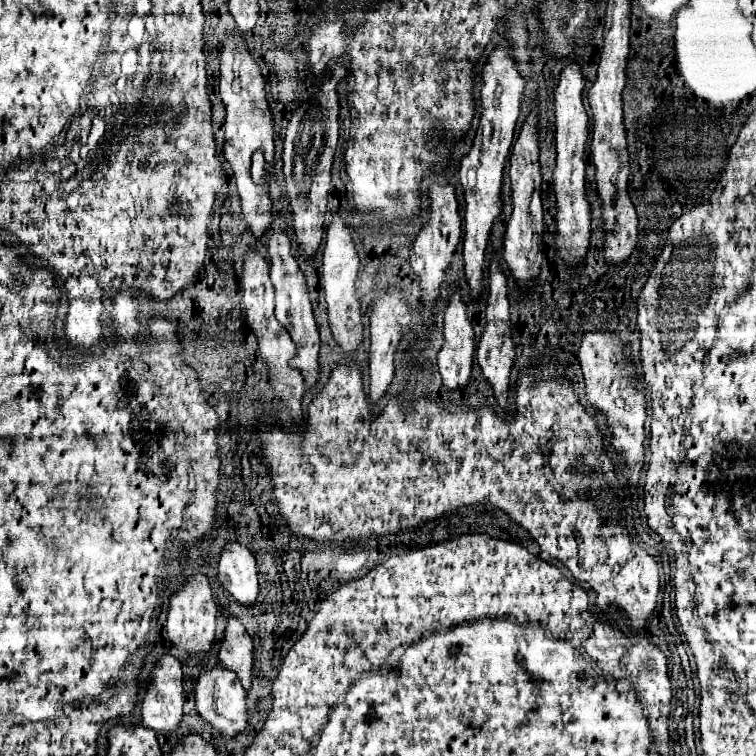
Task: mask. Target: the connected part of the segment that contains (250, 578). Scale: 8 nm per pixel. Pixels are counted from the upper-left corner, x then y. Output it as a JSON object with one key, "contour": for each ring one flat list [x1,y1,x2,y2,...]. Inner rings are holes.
{"contour":[[238,542,224,544,218,560,218,578,240,604,254,604,258,596,258,568,254,554,246,546]]}

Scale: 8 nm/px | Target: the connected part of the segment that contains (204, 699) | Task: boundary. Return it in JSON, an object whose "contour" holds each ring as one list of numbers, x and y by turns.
{"contour":[[214,666,202,670,196,678,196,710,216,730,234,736,236,732,246,728,246,690,242,688,242,684,238,684,238,678,228,668]]}

